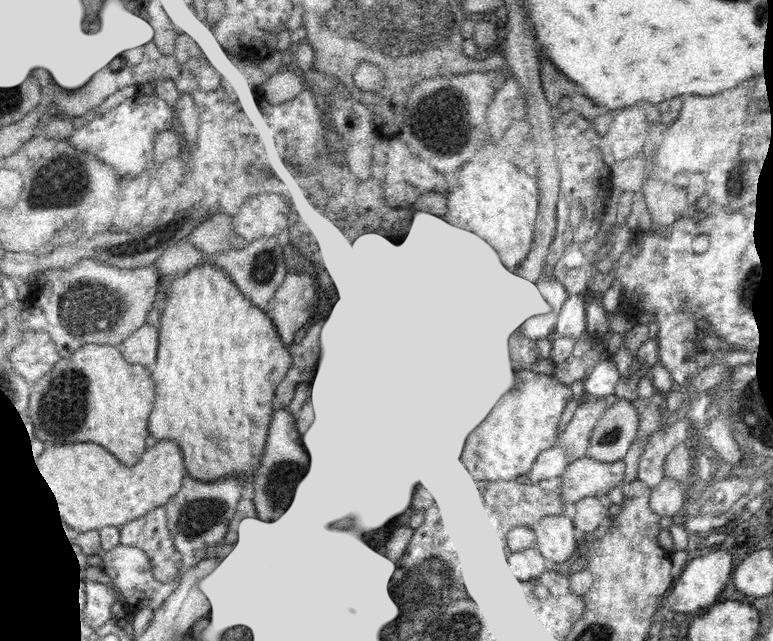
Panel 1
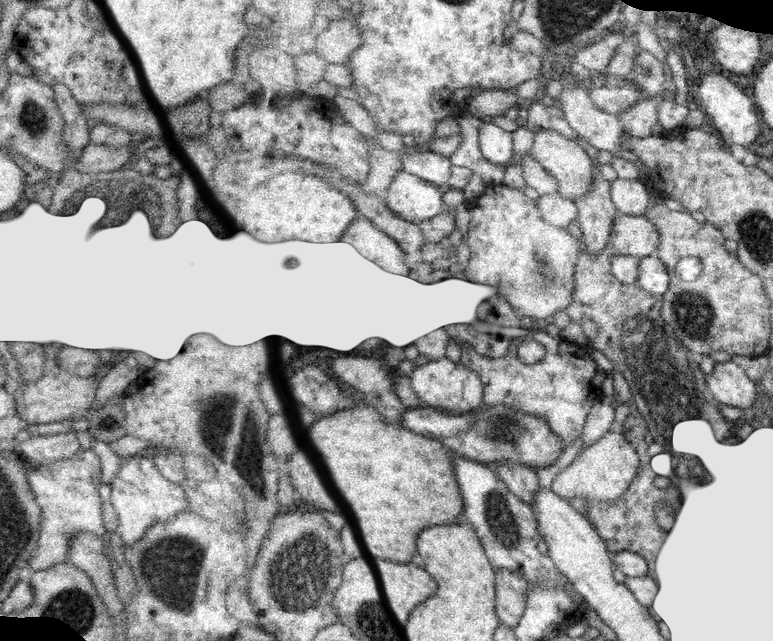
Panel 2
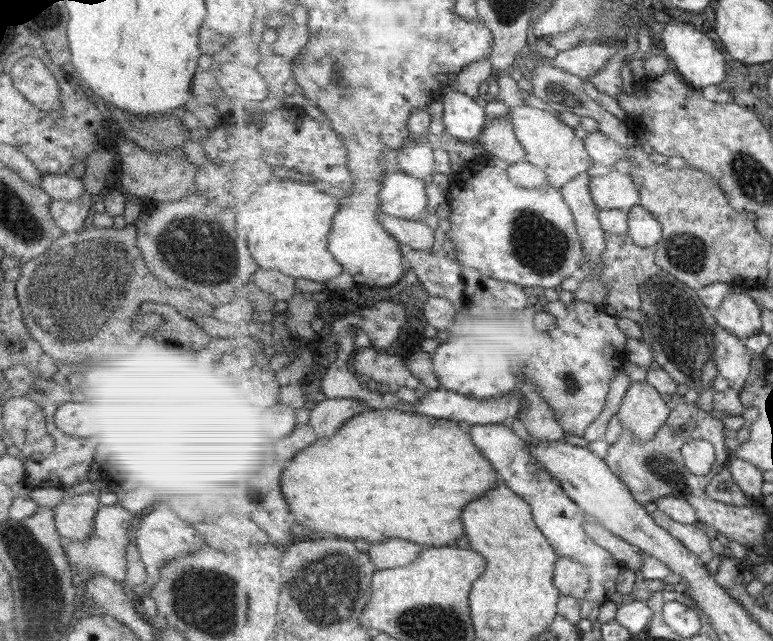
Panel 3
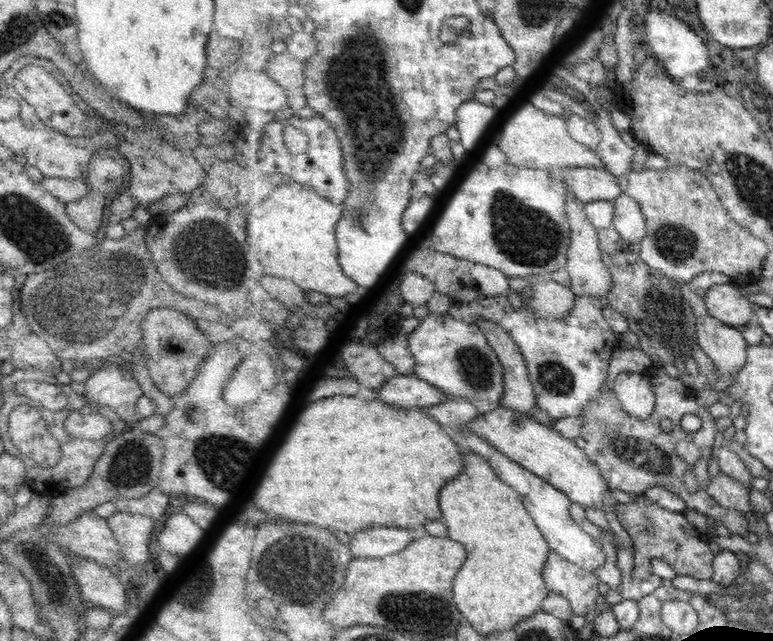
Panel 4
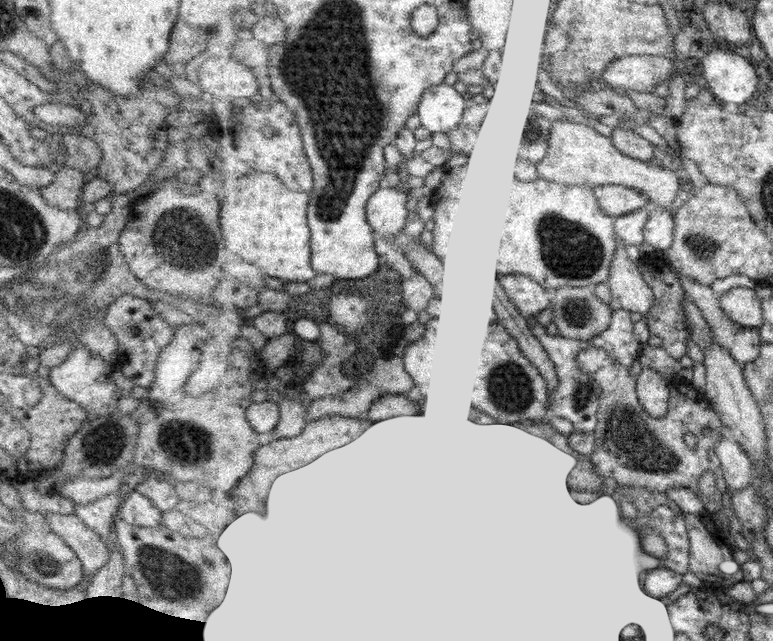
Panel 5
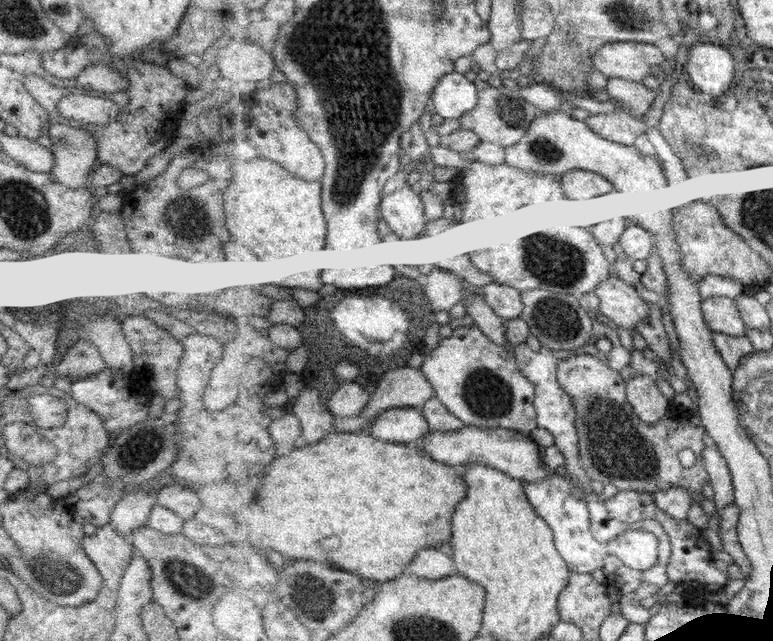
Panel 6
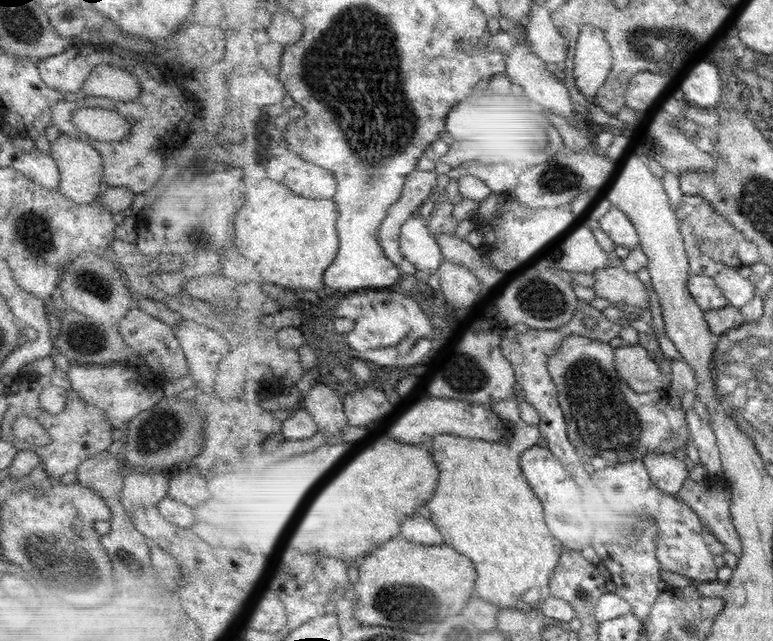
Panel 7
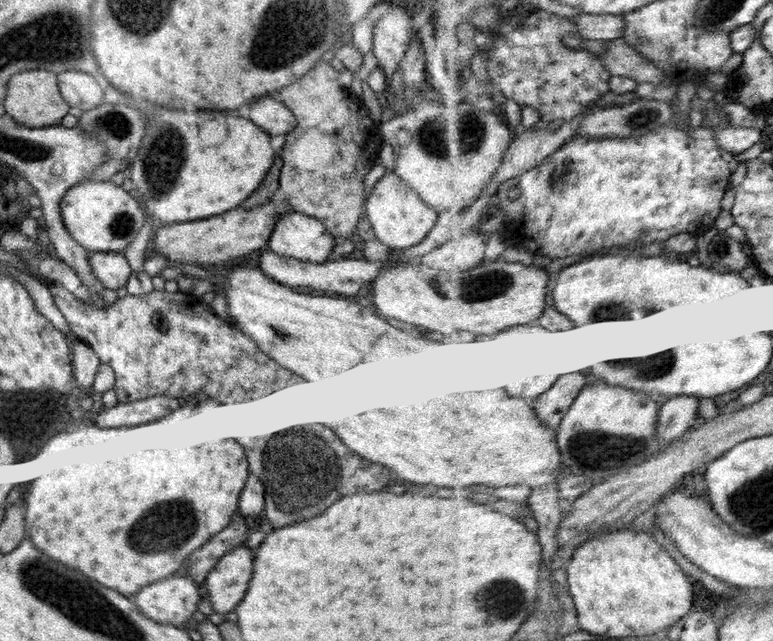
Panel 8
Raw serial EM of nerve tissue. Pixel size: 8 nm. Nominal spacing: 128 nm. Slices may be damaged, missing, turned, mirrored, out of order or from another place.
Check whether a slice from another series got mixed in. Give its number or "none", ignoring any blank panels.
8

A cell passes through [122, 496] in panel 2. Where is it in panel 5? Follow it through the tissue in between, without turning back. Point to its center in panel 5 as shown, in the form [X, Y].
[137, 511]

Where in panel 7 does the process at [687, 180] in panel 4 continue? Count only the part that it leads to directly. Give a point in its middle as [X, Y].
[717, 238]

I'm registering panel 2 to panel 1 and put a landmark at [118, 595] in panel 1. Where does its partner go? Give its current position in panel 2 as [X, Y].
[564, 640]

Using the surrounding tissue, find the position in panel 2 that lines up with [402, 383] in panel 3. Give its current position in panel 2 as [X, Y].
[372, 394]

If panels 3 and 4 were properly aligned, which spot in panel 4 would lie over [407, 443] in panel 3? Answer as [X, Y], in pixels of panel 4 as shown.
[384, 426]

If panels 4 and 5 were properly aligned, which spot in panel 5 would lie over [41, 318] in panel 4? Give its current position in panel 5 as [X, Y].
[15, 308]

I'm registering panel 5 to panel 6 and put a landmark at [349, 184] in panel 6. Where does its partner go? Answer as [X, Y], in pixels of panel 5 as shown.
[336, 194]

